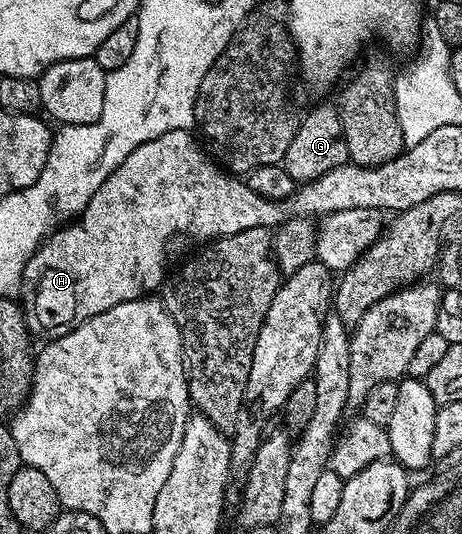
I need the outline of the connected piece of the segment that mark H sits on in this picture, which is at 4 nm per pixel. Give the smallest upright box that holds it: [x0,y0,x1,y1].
[24,128,286,325]

